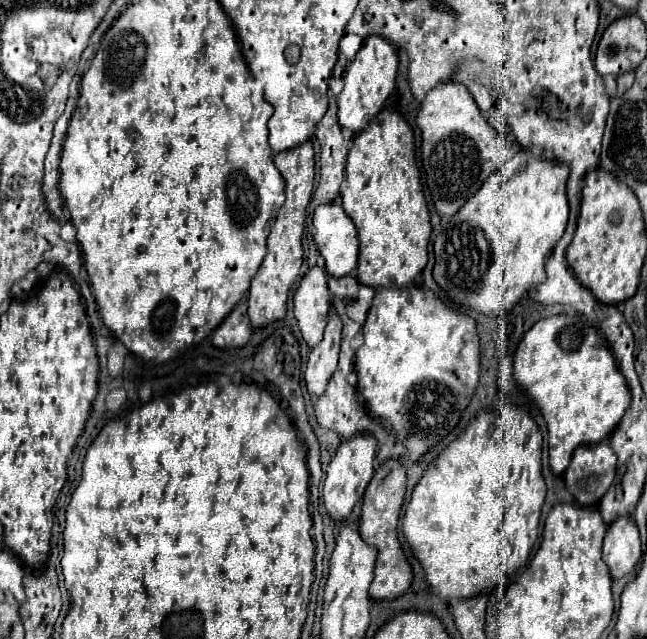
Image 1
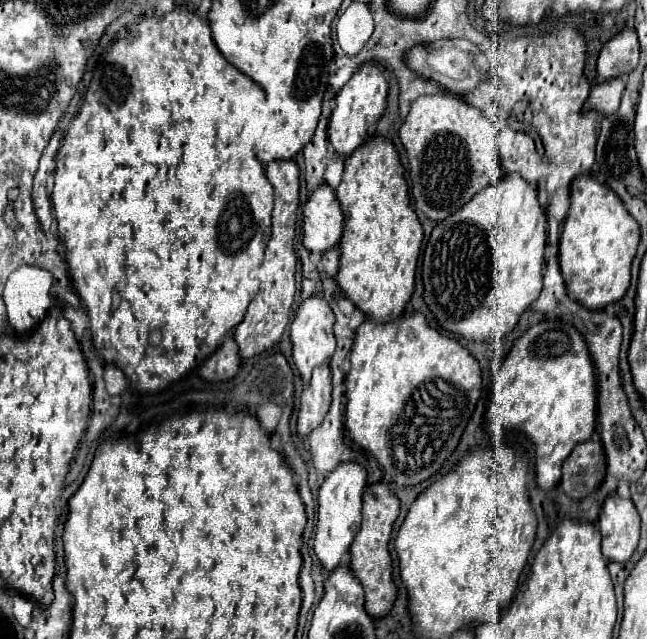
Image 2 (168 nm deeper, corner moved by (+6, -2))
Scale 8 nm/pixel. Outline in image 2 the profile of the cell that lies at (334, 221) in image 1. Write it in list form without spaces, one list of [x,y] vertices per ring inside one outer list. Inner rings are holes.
[[[323,183],[319,185],[303,207],[303,245],[309,251],[327,251],[335,247],[343,233],[343,211],[335,191]]]

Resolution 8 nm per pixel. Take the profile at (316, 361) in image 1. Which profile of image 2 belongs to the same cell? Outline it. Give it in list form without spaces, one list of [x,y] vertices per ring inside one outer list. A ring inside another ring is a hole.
[[[327,365],[313,371],[309,387],[301,397],[301,411],[297,417],[297,435],[307,439],[315,427],[325,419],[331,405],[331,371]]]

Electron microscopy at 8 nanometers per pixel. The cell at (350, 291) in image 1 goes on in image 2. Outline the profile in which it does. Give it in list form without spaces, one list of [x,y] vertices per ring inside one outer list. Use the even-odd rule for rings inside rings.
[[[337,249],[325,251],[325,255],[321,255],[321,261],[317,265],[321,275],[331,275],[331,277],[335,277],[337,267],[339,267],[339,251]]]

